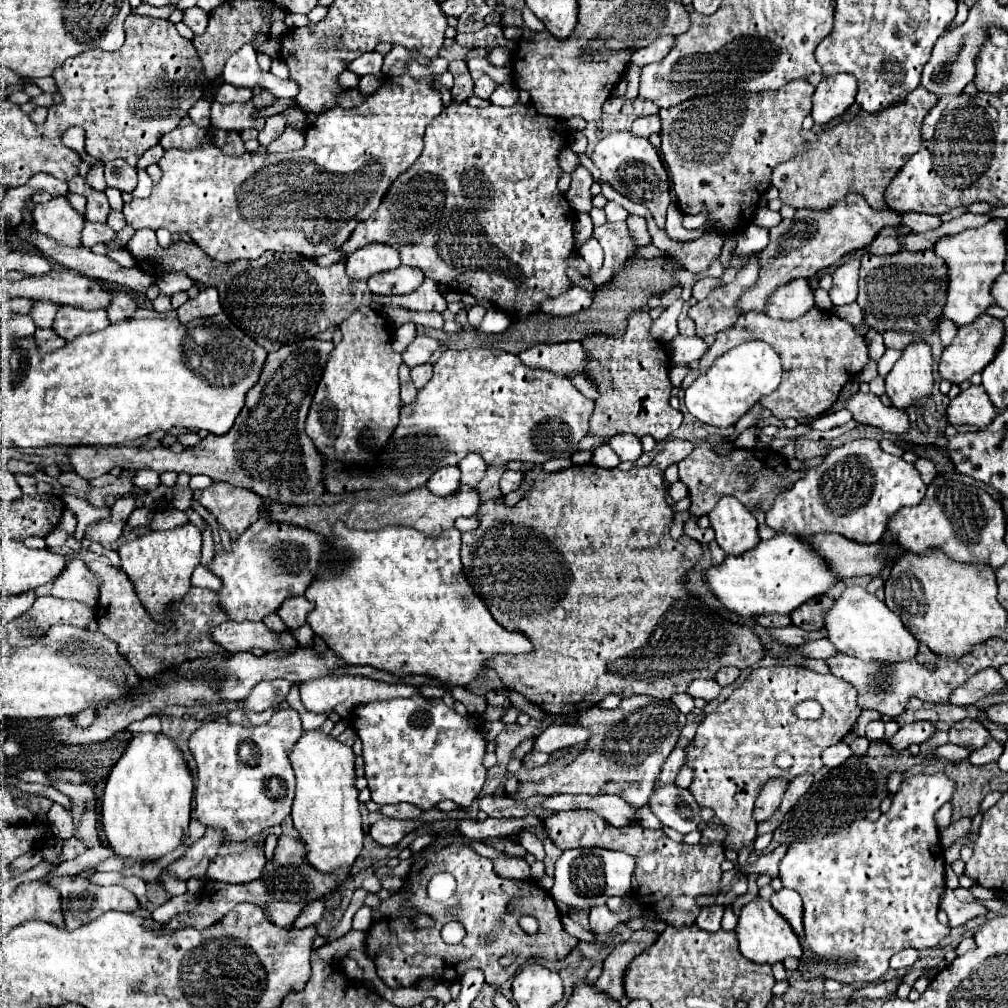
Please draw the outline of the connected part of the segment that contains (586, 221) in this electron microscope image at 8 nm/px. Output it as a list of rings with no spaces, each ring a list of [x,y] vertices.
[[[579,214],[577,216],[577,246],[575,248],[579,248],[591,236],[591,232],[593,232],[593,224],[591,224],[589,214]]]

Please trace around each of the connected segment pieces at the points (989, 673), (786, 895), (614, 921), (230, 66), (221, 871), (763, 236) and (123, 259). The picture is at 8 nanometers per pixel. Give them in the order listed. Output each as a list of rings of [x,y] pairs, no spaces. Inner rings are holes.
[[[985,668],[985,670],[977,672],[975,676],[971,676],[969,680],[965,680],[959,688],[955,688],[951,692],[949,702],[957,704],[957,706],[969,706],[969,704],[975,704],[977,700],[981,700],[983,696],[1003,690],[1005,686],[1007,686],[1007,682],[997,674],[995,668]]]
[[[783,888],[771,896],[771,904],[781,916],[789,920],[789,924],[801,938],[801,896],[795,890]]]
[[[595,906],[591,908],[589,922],[591,922],[593,934],[609,934],[619,922],[625,922],[625,914],[617,918],[617,914],[613,914],[607,906]]]
[[[257,32],[255,42],[249,42],[241,50],[237,50],[223,68],[223,80],[237,88],[255,90],[259,86],[261,90],[271,92],[275,98],[295,98],[297,96],[295,82],[281,80],[271,72],[263,72],[257,64],[257,48],[267,40],[269,40],[267,34]]]
[[[259,842],[239,854],[215,856],[209,864],[207,876],[211,880],[221,880],[221,882],[231,882],[231,884],[251,882],[261,876],[265,862],[267,860],[265,860],[263,842]]]
[[[749,224],[743,232],[737,234],[737,248],[735,248],[735,256],[737,258],[745,258],[749,254],[757,254],[761,252],[769,242],[769,232]]]
[[[110,249],[110,258],[118,261],[119,264],[123,267],[130,268],[136,265],[135,259],[125,250],[122,249]]]

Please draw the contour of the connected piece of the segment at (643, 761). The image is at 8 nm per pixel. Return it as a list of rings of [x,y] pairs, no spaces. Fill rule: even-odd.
[[[635,694],[623,698],[615,710],[593,706],[577,714],[577,724],[591,734],[591,738],[585,742],[585,748],[579,750],[567,766],[541,782],[523,782],[517,800],[539,794],[617,794],[627,798],[629,804],[637,808],[645,806],[667,756],[673,752],[679,740],[679,734],[685,726],[685,714],[671,700]]]

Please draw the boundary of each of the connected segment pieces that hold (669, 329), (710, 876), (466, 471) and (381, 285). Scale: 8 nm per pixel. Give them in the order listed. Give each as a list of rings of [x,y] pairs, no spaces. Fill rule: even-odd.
[[[677,299],[655,322],[653,322],[653,328],[651,328],[651,336],[657,338],[659,342],[671,342],[675,338],[677,332],[677,318],[681,314],[681,308],[683,308],[684,301]]]
[[[567,810],[551,814],[543,820],[545,836],[561,850],[569,848],[609,848],[609,850],[621,850],[631,856],[635,856],[636,869],[631,880],[631,892],[635,898],[639,898],[643,904],[655,904],[659,898],[669,896],[673,902],[673,908],[669,912],[663,912],[659,918],[665,920],[671,926],[693,926],[695,918],[699,914],[699,904],[695,902],[701,894],[715,894],[719,880],[721,880],[721,862],[725,860],[725,848],[723,846],[703,846],[703,844],[685,844],[671,840],[663,830],[651,830],[643,828],[639,822],[627,824],[623,828],[611,826],[607,820],[603,820],[593,810]]]
[[[475,452],[467,454],[457,466],[461,470],[461,482],[467,484],[467,486],[473,486],[473,488],[485,476],[485,468],[487,468],[487,464],[483,462],[483,458],[479,454],[475,454]]]
[[[401,264],[395,270],[373,274],[367,284],[373,294],[409,294],[417,290],[417,286],[421,286],[423,278],[425,276],[421,274],[421,270]]]

